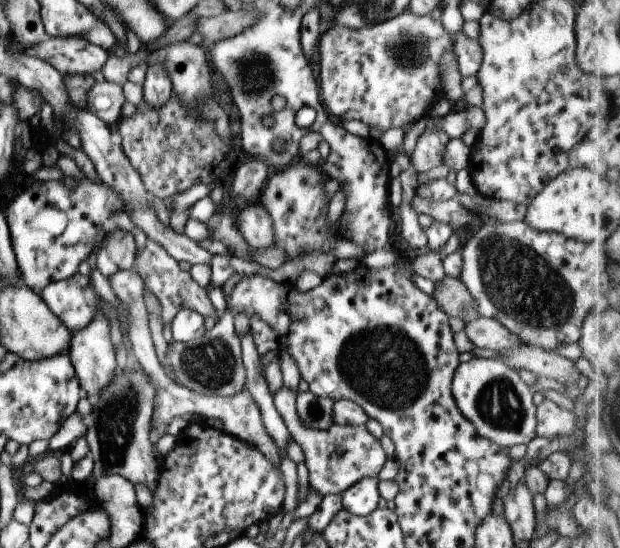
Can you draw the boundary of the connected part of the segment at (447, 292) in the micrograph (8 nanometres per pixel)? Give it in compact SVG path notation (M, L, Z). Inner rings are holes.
M445 276L435 284L432 296L449 317L460 318L465 324L479 317L475 298L459 278Z

